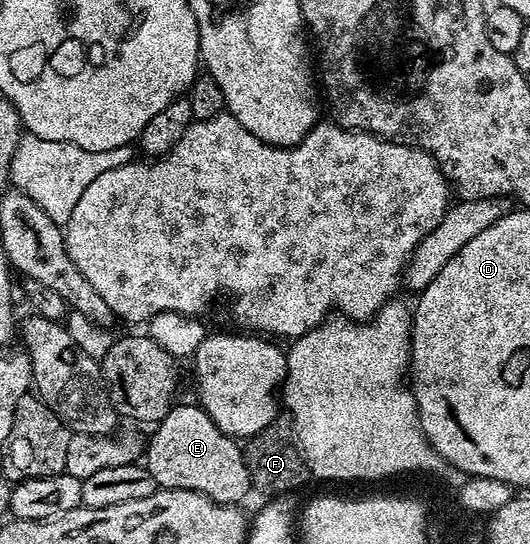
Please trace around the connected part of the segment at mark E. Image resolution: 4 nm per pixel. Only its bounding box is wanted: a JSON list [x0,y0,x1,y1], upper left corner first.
[146,404,252,505]

